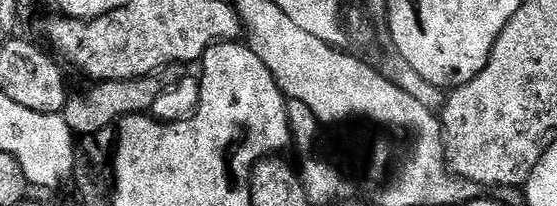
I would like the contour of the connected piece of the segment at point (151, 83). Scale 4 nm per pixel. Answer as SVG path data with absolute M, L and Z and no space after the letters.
M178 64L147 78L136 78L126 82L123 80L98 82L92 87L94 90L90 92L89 98L70 97L65 103L64 120L72 128L74 135L97 134L100 130L107 129L112 122L113 125L120 123L121 119L129 114L149 114L161 93L178 78L186 77L186 74L186 67Z

